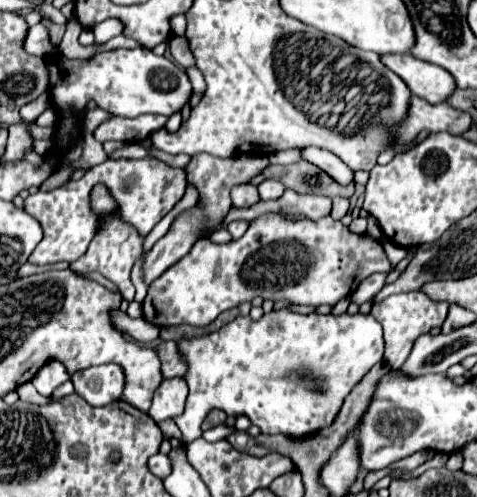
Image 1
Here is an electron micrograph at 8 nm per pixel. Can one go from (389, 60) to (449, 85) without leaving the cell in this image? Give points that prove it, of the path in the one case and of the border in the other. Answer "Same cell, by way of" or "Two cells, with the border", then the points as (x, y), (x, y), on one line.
Same cell, by way of (419, 76)

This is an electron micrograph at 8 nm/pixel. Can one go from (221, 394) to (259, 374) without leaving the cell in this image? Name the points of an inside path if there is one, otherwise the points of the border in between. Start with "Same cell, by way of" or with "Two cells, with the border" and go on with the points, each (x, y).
Same cell, by way of (240, 378)

